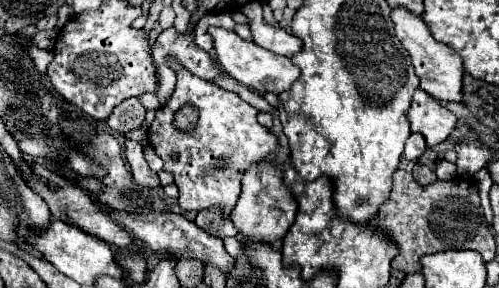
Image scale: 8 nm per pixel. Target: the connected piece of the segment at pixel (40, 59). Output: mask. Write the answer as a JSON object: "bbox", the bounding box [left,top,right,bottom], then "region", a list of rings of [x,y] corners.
{"bbox":[28,45,52,75],"region":[[[30,45],[28,49],[30,49],[30,51],[28,51],[28,55],[34,59],[34,63],[36,63],[38,71],[44,75],[44,73],[46,73],[46,69],[48,69],[48,65],[50,65],[50,61],[52,61],[52,53],[50,53],[50,51],[42,51],[42,49],[34,47],[34,45]]]}

